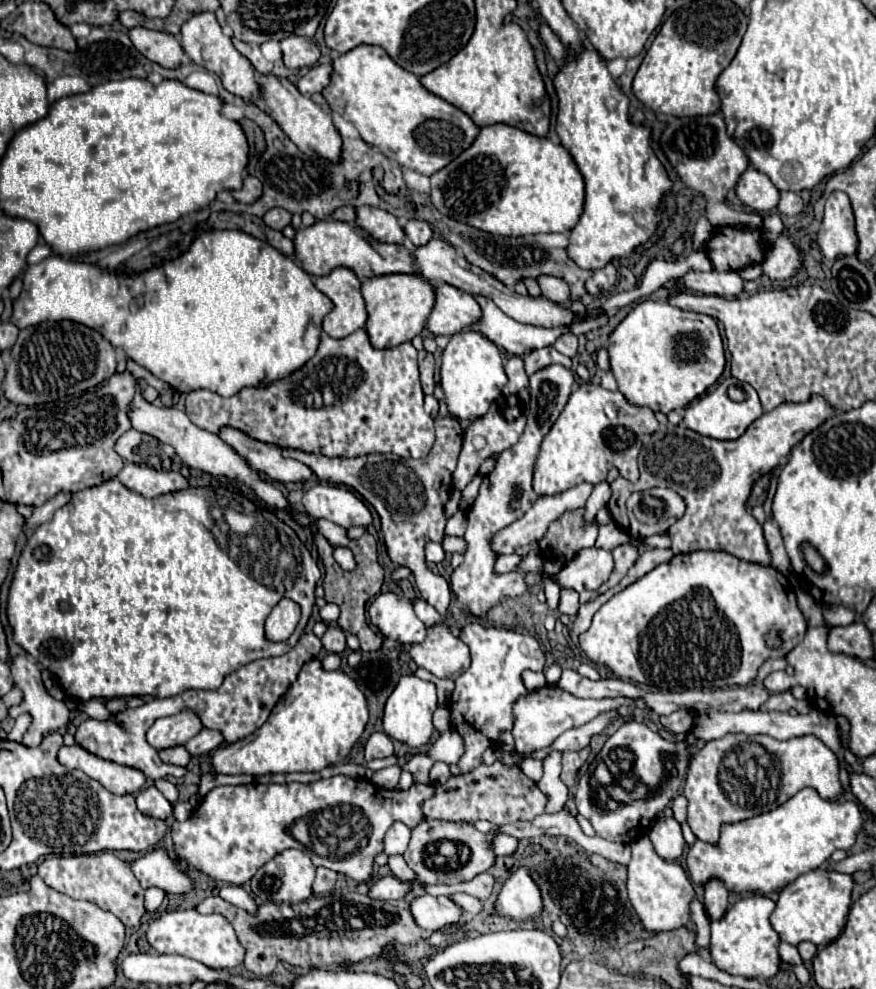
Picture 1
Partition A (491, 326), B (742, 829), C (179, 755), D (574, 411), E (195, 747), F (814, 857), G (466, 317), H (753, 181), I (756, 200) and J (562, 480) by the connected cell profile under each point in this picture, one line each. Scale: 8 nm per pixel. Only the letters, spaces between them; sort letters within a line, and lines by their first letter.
A
B F
C
D J
E
G
H I

